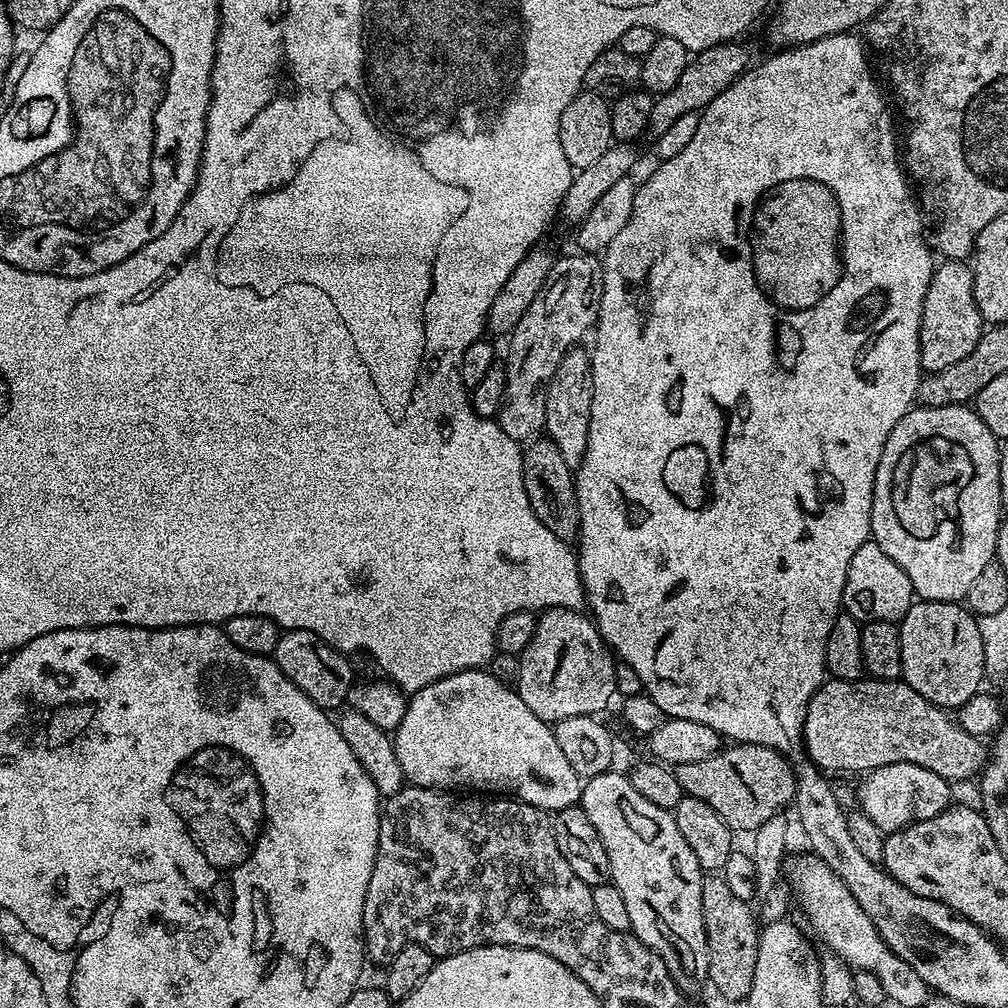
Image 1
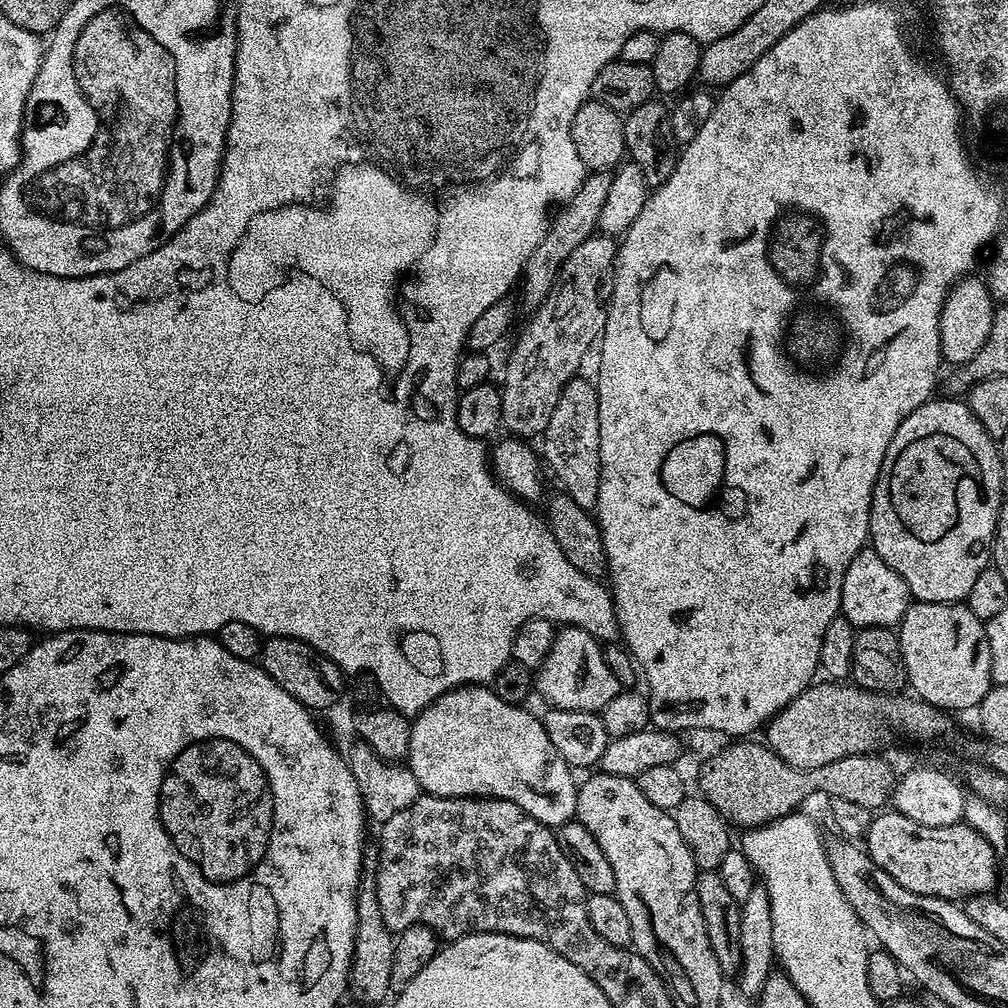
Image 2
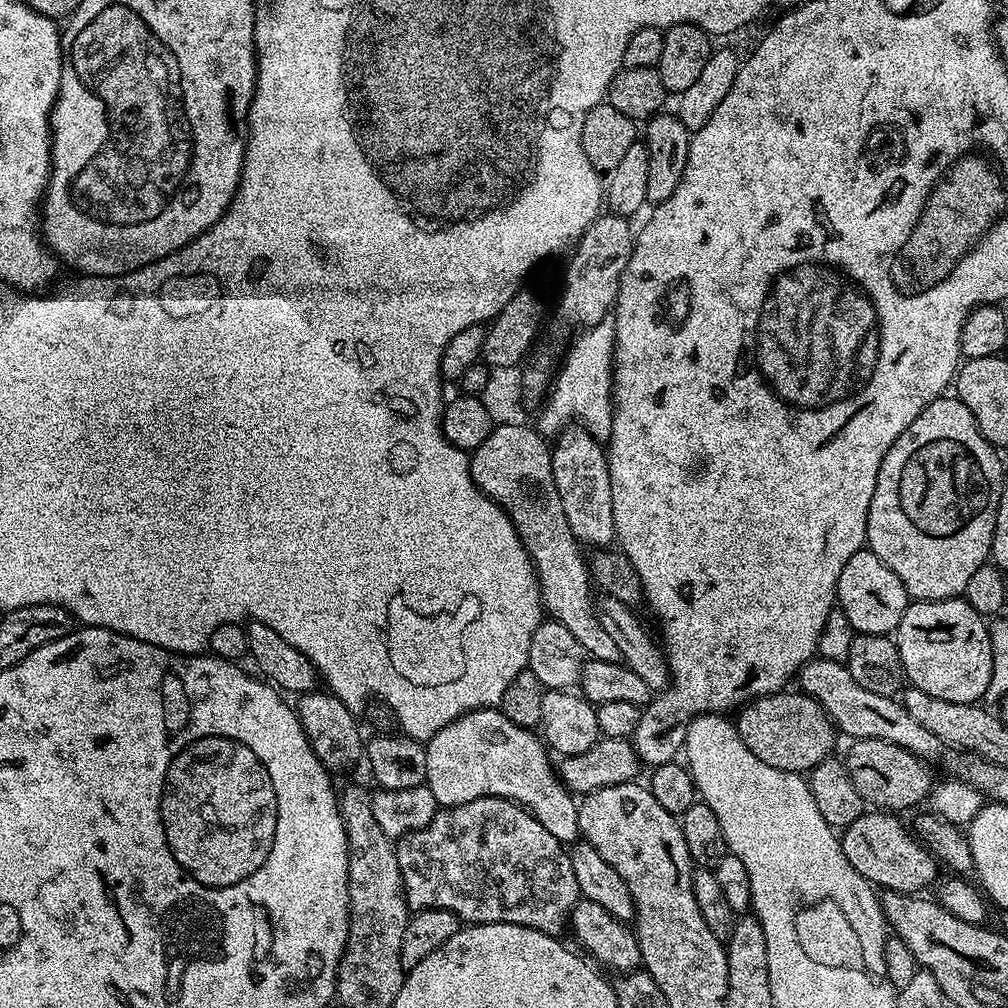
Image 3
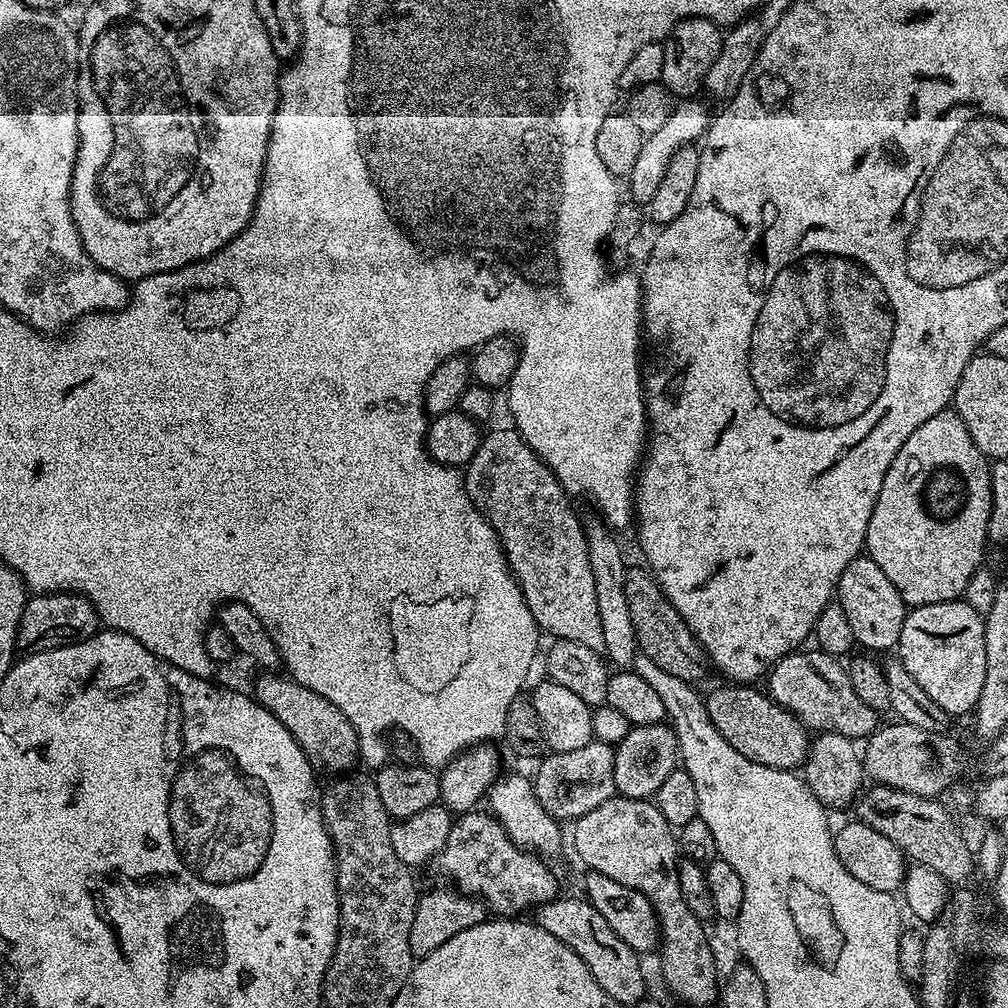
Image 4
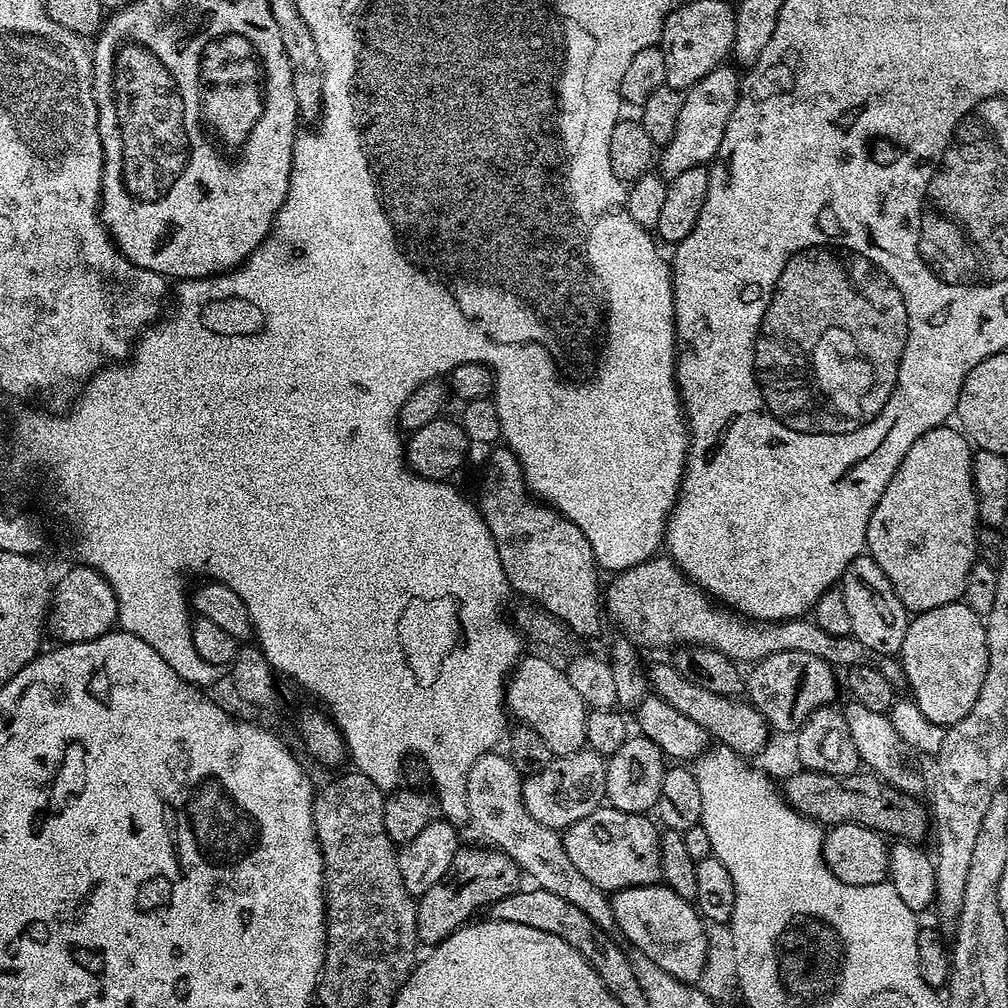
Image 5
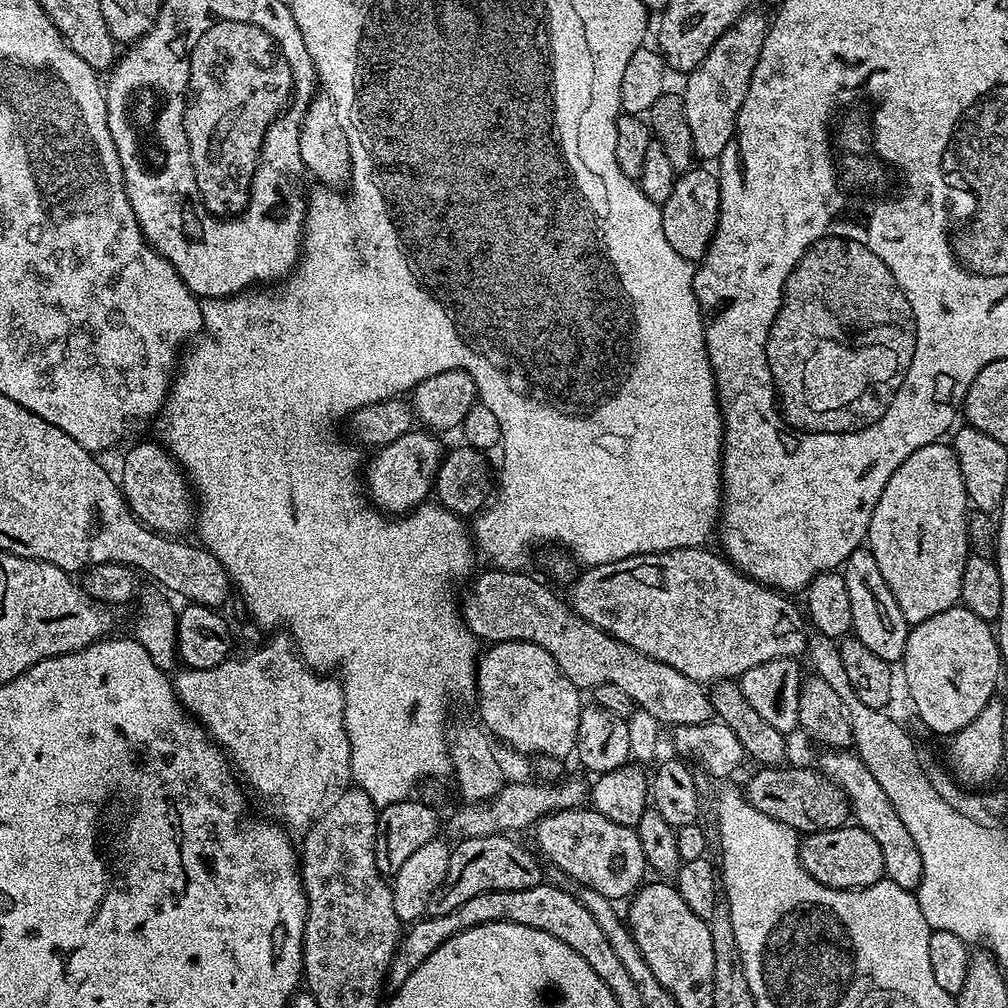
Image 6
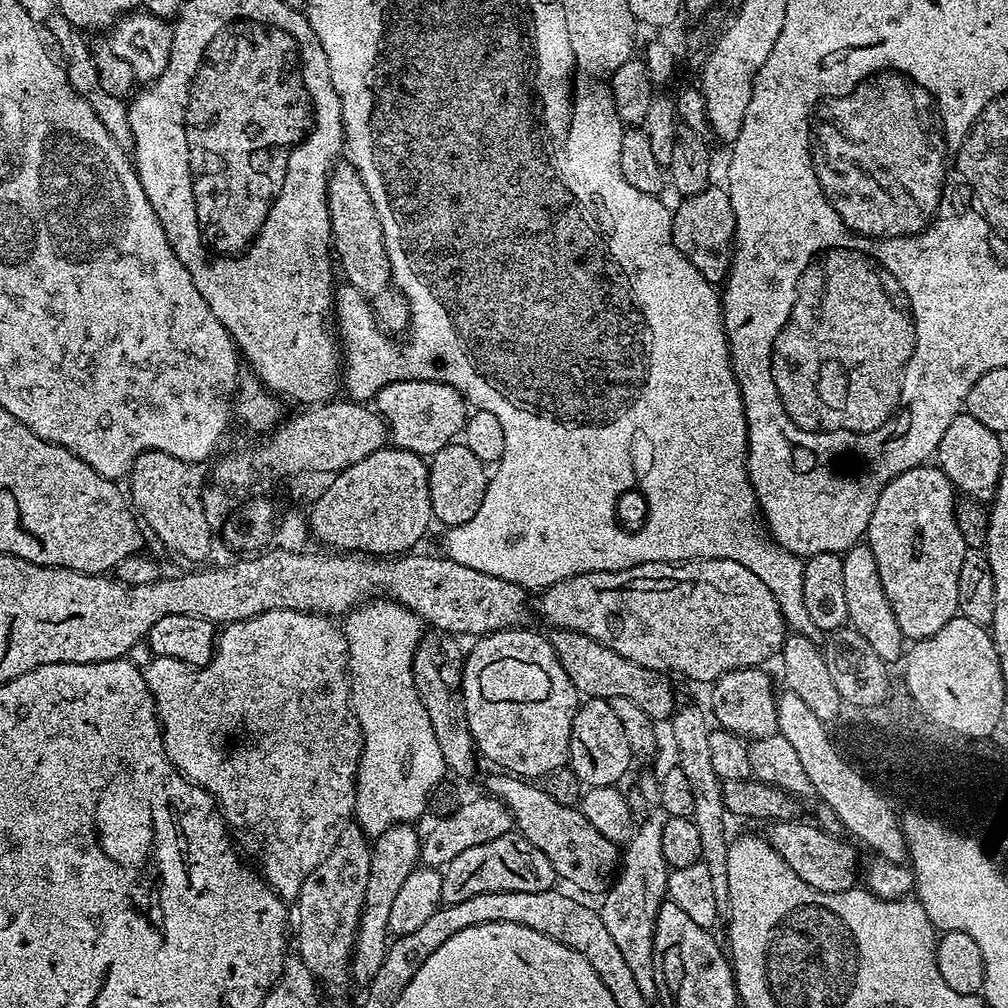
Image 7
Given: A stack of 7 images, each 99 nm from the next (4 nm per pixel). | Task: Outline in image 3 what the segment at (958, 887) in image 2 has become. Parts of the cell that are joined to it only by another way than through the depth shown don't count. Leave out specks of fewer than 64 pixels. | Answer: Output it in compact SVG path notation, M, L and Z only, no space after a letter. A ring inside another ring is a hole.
M868 810L844 829L839 837L846 862L862 874L862 878L880 890L916 894L927 884L935 885L937 857L933 856L911 831L904 829L901 817L884 810Z

